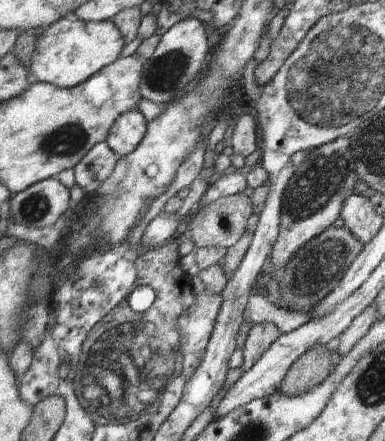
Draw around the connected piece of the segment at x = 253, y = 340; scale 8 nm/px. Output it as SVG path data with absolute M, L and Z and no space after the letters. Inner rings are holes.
M257 322L252 326L243 348L242 372L250 370L280 335L278 327L271 322Z

